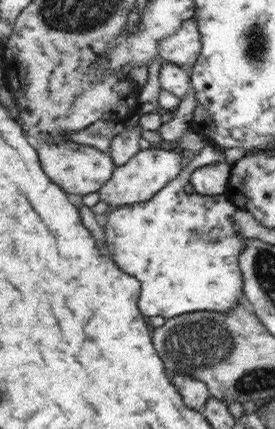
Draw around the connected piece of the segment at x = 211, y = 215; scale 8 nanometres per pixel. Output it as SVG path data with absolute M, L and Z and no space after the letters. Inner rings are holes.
M204 140L203 148L190 157L190 163L183 170L183 176L177 176L169 188L161 188L153 200L147 202L115 207L100 218L100 224L105 232L104 248L109 250L111 260L117 260L129 276L137 276L141 280L141 314L143 316L161 316L170 319L195 310L227 312L239 304L238 300L243 295L243 276L239 267L239 256L244 249L243 237L235 231L235 222L230 216L237 210L225 195L213 197L185 194L183 184L193 168L199 165L225 162L224 148L216 147L211 141Z

